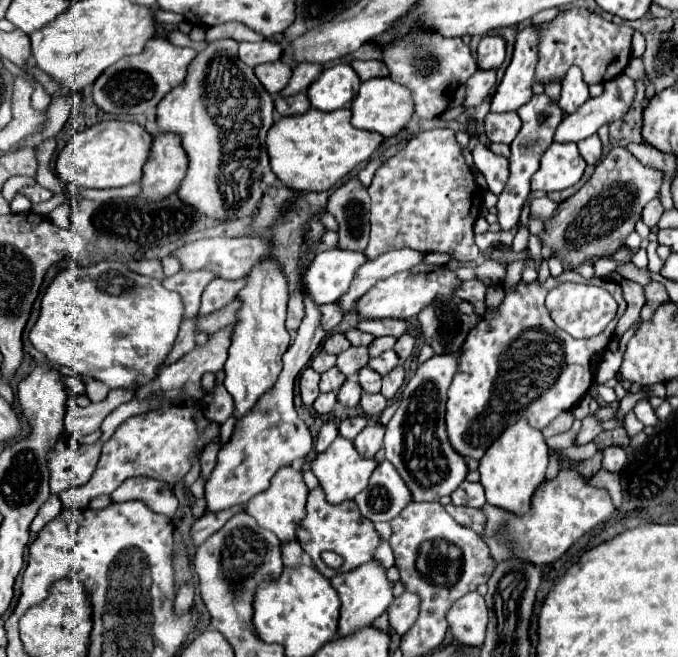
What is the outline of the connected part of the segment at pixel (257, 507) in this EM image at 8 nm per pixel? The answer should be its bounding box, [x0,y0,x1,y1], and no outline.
[247,466,307,540]

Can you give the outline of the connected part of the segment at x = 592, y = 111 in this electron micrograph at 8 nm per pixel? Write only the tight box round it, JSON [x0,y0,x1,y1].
[553,74,635,142]

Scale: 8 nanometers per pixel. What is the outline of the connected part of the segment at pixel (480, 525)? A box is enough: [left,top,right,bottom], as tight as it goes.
[445,504,485,534]

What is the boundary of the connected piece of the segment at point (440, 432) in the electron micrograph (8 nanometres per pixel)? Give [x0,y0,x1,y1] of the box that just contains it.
[385,350,467,502]

